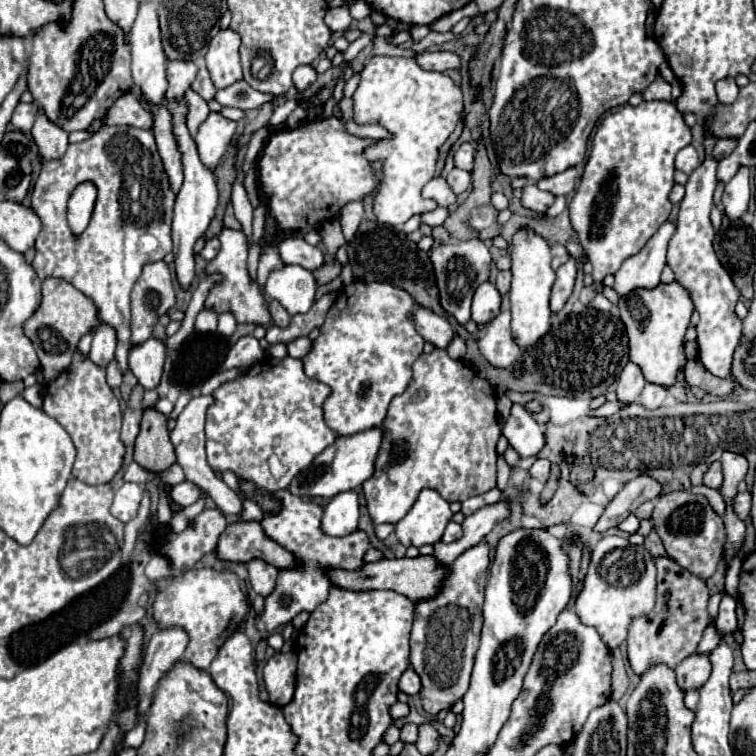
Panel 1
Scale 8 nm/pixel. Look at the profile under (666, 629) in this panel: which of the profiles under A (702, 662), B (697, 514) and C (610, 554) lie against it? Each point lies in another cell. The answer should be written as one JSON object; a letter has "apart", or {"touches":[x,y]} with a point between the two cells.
{"A":{"touches":[683,659]},"B":{"touches":[685,568]},"C":{"touches":[654,601]}}

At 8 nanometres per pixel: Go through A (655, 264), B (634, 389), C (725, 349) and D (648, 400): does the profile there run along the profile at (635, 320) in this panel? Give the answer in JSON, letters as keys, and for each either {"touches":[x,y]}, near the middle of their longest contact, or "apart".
{"A":{"touches":[640,288]},"B":{"touches":[639,369]},"C":{"touches":[687,293]},"D":{"touches":[658,385]}}

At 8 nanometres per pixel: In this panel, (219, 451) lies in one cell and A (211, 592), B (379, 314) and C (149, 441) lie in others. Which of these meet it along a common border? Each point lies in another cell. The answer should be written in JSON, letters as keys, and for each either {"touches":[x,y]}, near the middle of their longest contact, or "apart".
{"A":"apart","B":{"touches":[325,400]},"C":"apart"}

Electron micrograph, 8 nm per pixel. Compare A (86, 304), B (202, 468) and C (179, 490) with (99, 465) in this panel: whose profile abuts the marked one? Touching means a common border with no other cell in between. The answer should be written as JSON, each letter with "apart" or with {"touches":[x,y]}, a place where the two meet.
{"A":{"touches":[62,369]},"B":"apart","C":"apart"}

